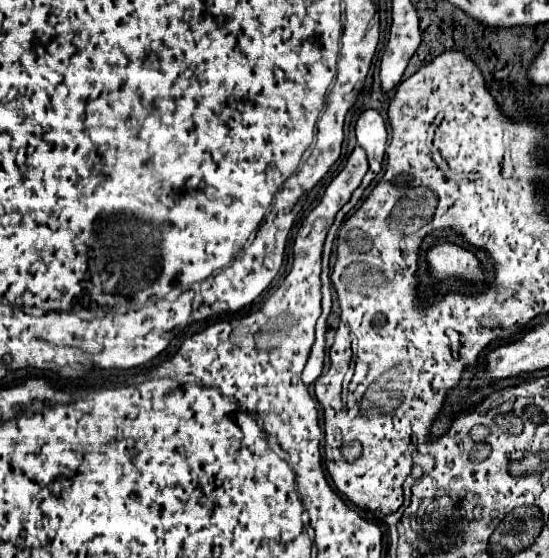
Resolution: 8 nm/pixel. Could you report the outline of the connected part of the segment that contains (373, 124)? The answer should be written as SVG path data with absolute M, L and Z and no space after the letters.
M369 109L369 111L361 113L361 117L357 121L357 127L355 127L355 133L357 133L357 143L367 151L369 171L367 171L361 187L355 191L353 201L343 207L343 213L349 213L357 205L357 201L363 197L363 193L367 191L367 187L379 175L381 165L383 165L383 157L385 157L385 149L387 149L385 119L375 109Z

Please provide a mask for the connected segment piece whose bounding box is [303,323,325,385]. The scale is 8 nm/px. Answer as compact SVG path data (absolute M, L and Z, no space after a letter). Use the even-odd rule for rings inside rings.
M317 323L317 341L311 349L309 361L303 369L303 383L313 385L317 377L323 371L323 361L325 361L325 323Z

